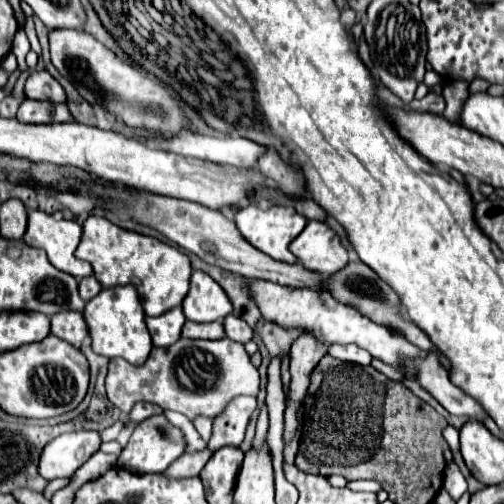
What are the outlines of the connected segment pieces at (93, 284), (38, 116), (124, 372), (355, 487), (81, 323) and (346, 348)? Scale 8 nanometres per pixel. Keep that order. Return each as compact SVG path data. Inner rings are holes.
M85 277L79 281L79 293L81 293L83 301L93 299L99 291L101 291L101 285L95 281L95 277Z
M25 99L17 111L19 123L31 123L31 125L43 125L43 123L69 123L75 121L69 113L67 105L55 105L47 101L31 101Z
M229 337L217 341L179 339L167 349L153 347L149 359L143 365L131 365L123 359L111 359L105 387L109 401L123 413L129 413L133 403L137 401L149 401L159 405L161 409L183 413L193 421L199 415L219 415L233 397L257 397L259 371L249 361L245 347L231 341Z
M373 480L350 481L347 487L353 491L365 491L377 493L382 490L380 483Z
M63 311L51 317L51 333L79 349L87 335L87 325L79 311Z
M329 345L329 355L347 363L359 363L359 365L371 363L371 355L355 345Z

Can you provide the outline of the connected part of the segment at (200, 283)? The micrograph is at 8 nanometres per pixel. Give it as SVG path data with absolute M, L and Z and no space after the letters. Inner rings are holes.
M193 271L191 289L183 299L183 313L195 323L223 321L231 313L231 301L207 273Z

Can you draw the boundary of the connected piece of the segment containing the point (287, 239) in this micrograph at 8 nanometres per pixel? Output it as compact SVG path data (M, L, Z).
M251 203L235 213L235 225L237 225L239 233L253 247L267 253L269 257L273 257L277 261L297 261L295 255L289 251L289 243L303 231L303 227L307 225L307 219L303 215L299 215L291 205L271 205L271 207L263 209L261 205Z

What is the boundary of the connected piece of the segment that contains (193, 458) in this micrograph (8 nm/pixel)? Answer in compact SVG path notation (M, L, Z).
M209 449L195 451L195 453L183 453L183 457L179 457L179 459L167 469L165 475L167 475L167 477L193 477L193 475L199 475L211 455L213 455L213 453L211 453Z

